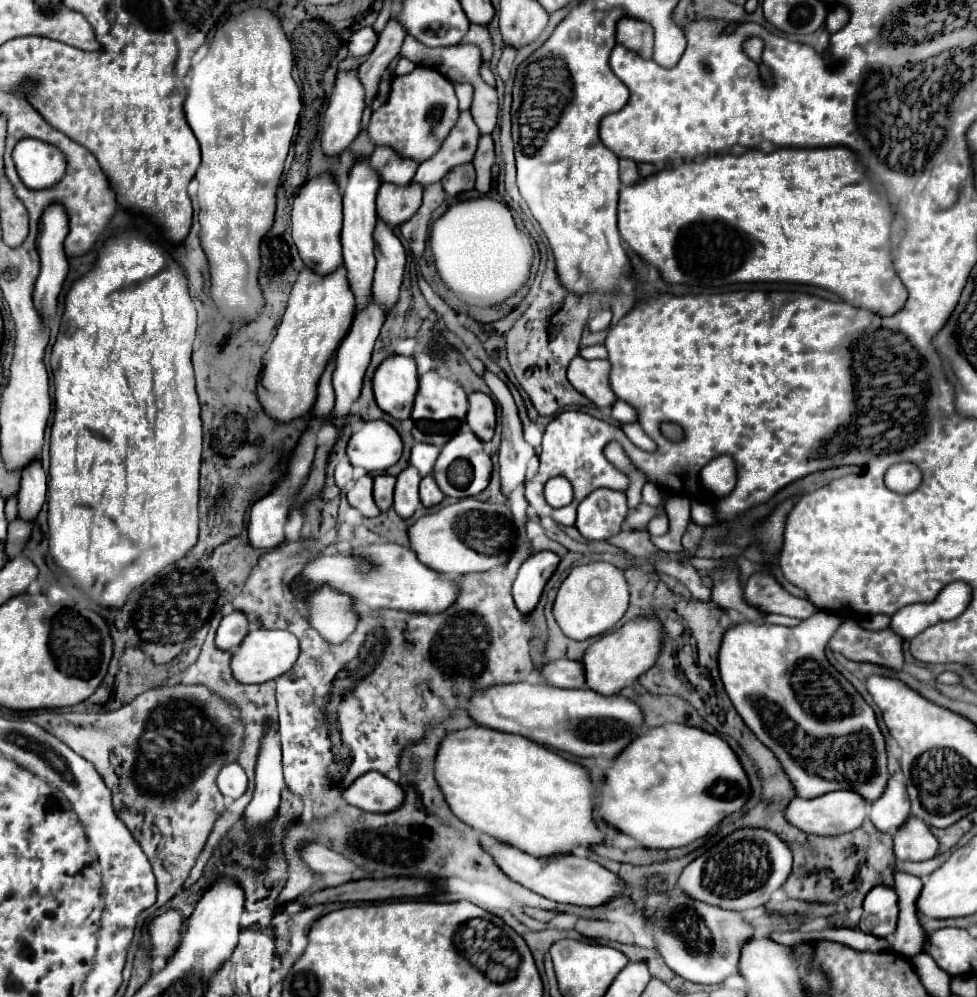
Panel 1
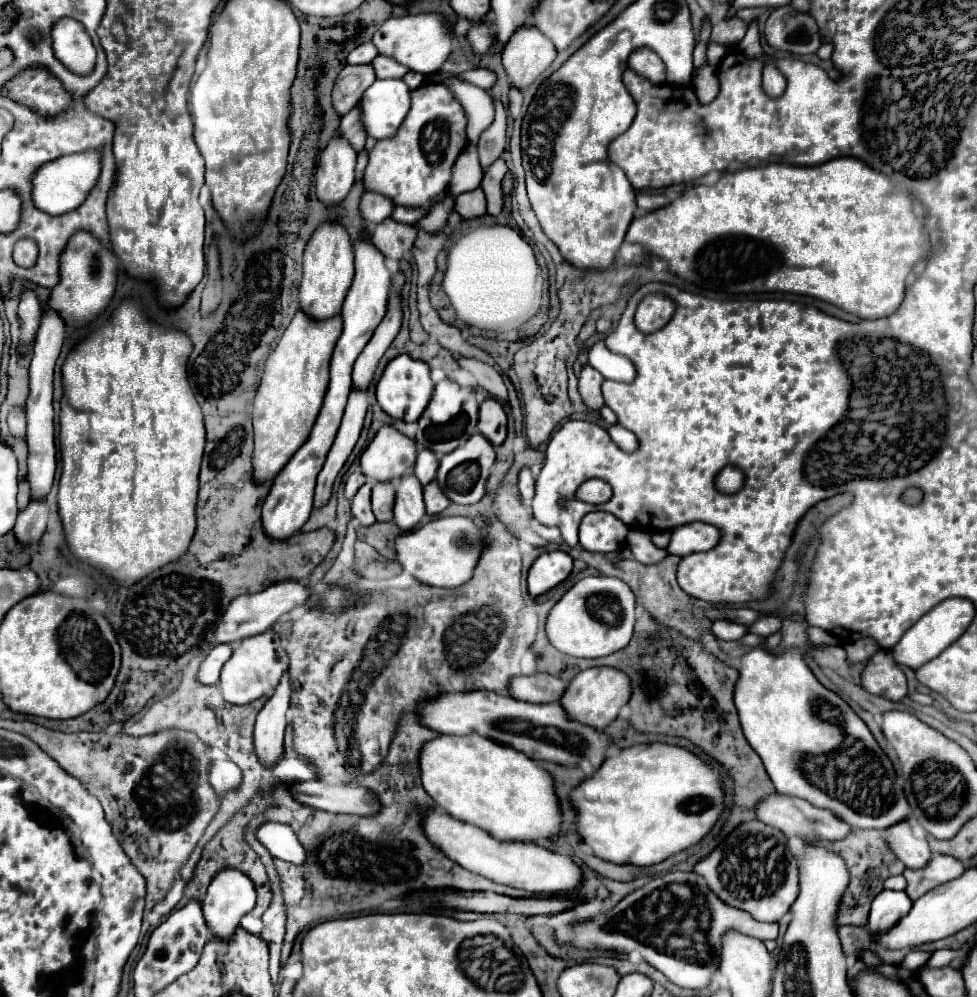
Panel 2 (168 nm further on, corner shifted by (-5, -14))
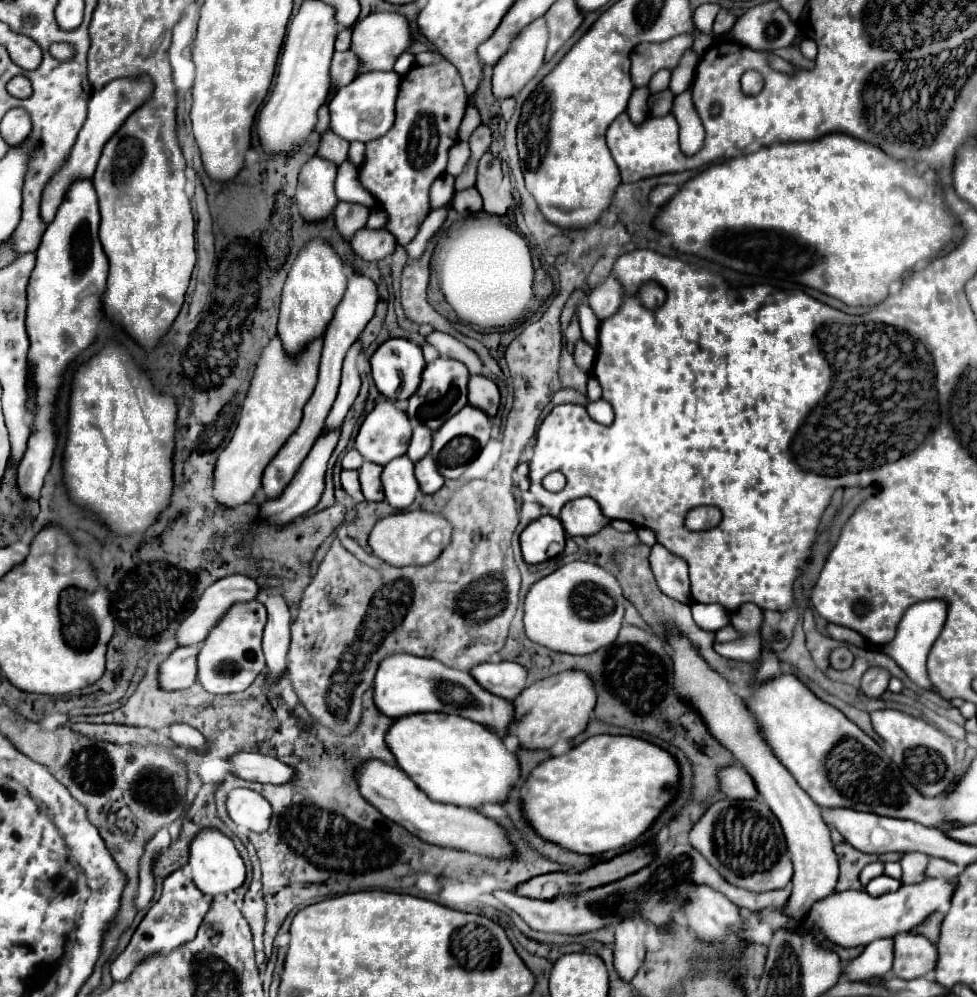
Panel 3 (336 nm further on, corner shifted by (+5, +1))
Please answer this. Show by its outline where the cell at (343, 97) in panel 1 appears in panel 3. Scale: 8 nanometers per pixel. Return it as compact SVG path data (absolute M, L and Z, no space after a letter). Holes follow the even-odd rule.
M314 156L302 166L296 188L296 202L298 212L306 222L322 222L334 212L334 206L338 204L334 194L334 180L336 166L328 164L328 160Z

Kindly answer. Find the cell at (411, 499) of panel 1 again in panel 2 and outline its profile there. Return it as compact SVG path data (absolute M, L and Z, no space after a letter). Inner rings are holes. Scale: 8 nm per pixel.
M404 475L400 479L396 491L396 505L394 505L394 523L402 531L412 531L418 527L420 519L424 517L424 499L422 499L422 485L414 475Z

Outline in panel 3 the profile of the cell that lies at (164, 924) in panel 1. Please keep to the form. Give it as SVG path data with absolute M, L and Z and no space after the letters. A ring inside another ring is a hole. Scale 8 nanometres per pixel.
M174 870L170 876L164 878L164 888L160 898L152 904L152 908L148 910L148 914L144 916L144 920L140 922L140 926L136 928L136 932L132 934L130 944L126 946L126 950L110 964L110 974L114 980L126 980L126 976L130 976L130 972L148 956L154 952L170 952L174 948L178 948L184 942L194 940L196 930L200 926L200 922L204 920L206 912L210 906L210 898L204 896L196 884L184 874L184 870Z

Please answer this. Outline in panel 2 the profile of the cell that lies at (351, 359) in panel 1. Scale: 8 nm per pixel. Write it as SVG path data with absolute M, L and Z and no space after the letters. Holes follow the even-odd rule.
M352 389L348 395L348 405L340 423L340 429L336 433L334 445L328 453L328 459L318 475L318 483L316 483L316 495L314 495L314 507L322 507L332 493L332 483L338 475L338 471L342 469L342 465L346 463L348 455L352 453L362 425L364 425L364 415L368 411L368 397L366 391L360 389Z

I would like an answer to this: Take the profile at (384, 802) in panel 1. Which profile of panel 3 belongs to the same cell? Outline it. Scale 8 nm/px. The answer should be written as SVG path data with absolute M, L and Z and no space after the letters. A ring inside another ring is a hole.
M238 752L230 758L232 774L262 784L286 784L294 778L294 770L272 756L258 752Z

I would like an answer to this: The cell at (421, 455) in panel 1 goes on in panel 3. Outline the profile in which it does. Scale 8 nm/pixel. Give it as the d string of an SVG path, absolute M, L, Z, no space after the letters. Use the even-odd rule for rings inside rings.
M420 424L412 432L412 440L410 440L410 448L408 448L408 458L412 462L418 462L420 458L424 458L430 452L430 444L432 444L432 432L430 432L430 428L422 428L422 424Z

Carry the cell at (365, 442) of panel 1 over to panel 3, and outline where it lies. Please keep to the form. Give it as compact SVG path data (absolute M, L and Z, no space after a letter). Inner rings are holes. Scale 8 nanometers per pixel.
M382 400L364 418L358 436L356 450L364 460L386 466L390 460L406 454L412 428L406 412L398 410L394 402Z

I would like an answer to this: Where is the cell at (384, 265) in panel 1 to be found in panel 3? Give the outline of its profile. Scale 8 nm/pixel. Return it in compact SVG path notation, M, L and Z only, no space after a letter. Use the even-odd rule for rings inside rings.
M354 342L352 348L346 354L344 368L342 368L342 384L340 384L338 396L334 400L334 406L332 406L332 410L330 410L328 418L326 418L326 426L324 426L322 434L334 432L334 430L338 430L342 426L344 416L348 414L350 406L354 404L354 400L358 396L358 390L360 390L360 374L358 374L358 368L356 368L358 354L360 354L360 344Z

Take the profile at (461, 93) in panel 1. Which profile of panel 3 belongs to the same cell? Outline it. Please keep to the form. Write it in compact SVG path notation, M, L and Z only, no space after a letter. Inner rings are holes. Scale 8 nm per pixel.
M468 106L466 108L466 114L464 114L464 120L460 124L460 132L458 132L458 138L468 142L468 138L472 136L474 128L478 128L480 124L480 114L478 114L478 108L476 106Z

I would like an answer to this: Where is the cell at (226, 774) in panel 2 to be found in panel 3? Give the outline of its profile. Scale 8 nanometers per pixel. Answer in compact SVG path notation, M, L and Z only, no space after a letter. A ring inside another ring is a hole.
M174 724L174 726L170 726L170 740L180 744L180 746L186 746L186 748L206 750L204 736L196 728L192 728L188 724Z

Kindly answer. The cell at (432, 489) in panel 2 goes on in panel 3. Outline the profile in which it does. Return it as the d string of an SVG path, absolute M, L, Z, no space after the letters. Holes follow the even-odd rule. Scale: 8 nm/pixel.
M430 454L416 462L416 480L420 484L420 490L426 494L432 494L442 488L444 476L438 472L438 468L434 468L434 460L430 460Z

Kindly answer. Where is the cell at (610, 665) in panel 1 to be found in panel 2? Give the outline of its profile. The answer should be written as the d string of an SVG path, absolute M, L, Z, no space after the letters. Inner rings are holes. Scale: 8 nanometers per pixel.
M590 667L580 671L566 687L560 703L568 711L568 715L584 725L606 729L620 713L620 709L632 697L632 683L628 683L628 675L624 671L616 671L614 667Z

